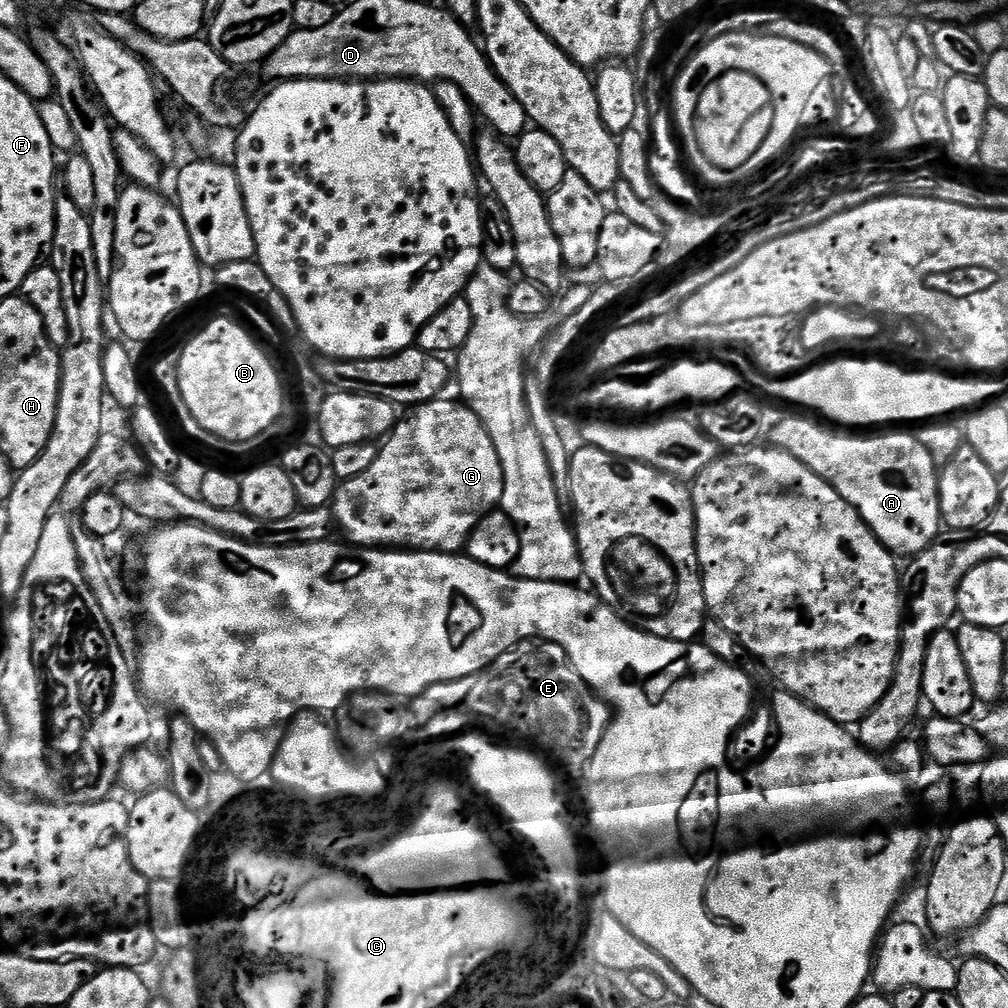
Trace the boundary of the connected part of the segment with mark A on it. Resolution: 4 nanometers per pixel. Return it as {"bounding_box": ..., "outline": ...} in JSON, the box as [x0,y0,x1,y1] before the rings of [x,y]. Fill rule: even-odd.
{"bounding_box":[770,415,942,558],"outline":[[[785,415],[777,424],[776,429],[771,434],[770,440],[773,445],[779,448],[785,448],[788,452],[794,454],[796,458],[803,461],[804,464],[810,466],[812,470],[817,472],[822,479],[834,485],[838,492],[842,494],[842,498],[846,498],[858,511],[860,517],[872,527],[872,532],[878,539],[886,545],[897,557],[915,558],[920,553],[926,551],[933,542],[938,539],[942,532],[942,517],[940,515],[940,472],[938,471],[938,461],[932,457],[930,450],[922,444],[919,435],[912,434],[907,436],[904,432],[896,432],[900,430],[888,430],[885,436],[847,436],[847,431],[836,430],[840,432],[831,432],[828,428],[823,428],[820,424],[815,424],[812,420],[807,420],[804,416],[787,416]]]}

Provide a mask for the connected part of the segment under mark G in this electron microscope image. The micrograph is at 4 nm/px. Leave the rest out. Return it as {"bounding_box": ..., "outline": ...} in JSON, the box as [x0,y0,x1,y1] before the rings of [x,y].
{"bounding_box":[334,398,504,553],"outline":[[[437,398],[431,400],[429,404],[419,405],[415,409],[413,416],[408,416],[397,423],[394,431],[387,437],[386,445],[383,444],[377,451],[374,466],[370,470],[358,474],[358,478],[350,478],[343,481],[337,487],[334,497],[334,515],[338,521],[339,531],[344,531],[349,541],[353,545],[365,548],[387,548],[389,550],[423,550],[425,552],[451,552],[459,553],[467,545],[473,530],[478,526],[478,522],[490,512],[497,511],[500,499],[504,493],[504,470],[500,455],[490,434],[488,427],[480,420],[478,414],[467,403],[459,402],[455,404],[452,400]]]}

